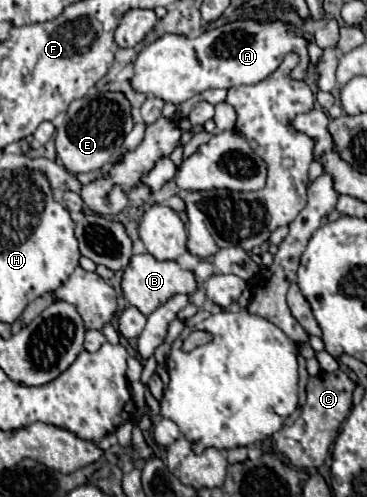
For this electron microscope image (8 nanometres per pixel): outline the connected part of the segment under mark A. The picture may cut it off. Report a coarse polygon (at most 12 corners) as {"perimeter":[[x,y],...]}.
{"perimeter":[[234,21],[140,49],[130,85],[170,103],[268,79],[308,41]]}

